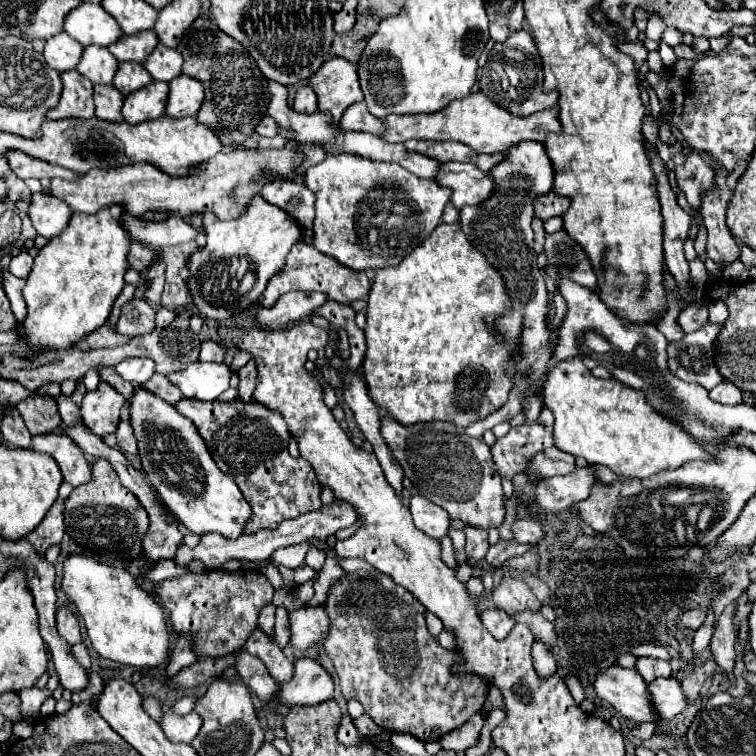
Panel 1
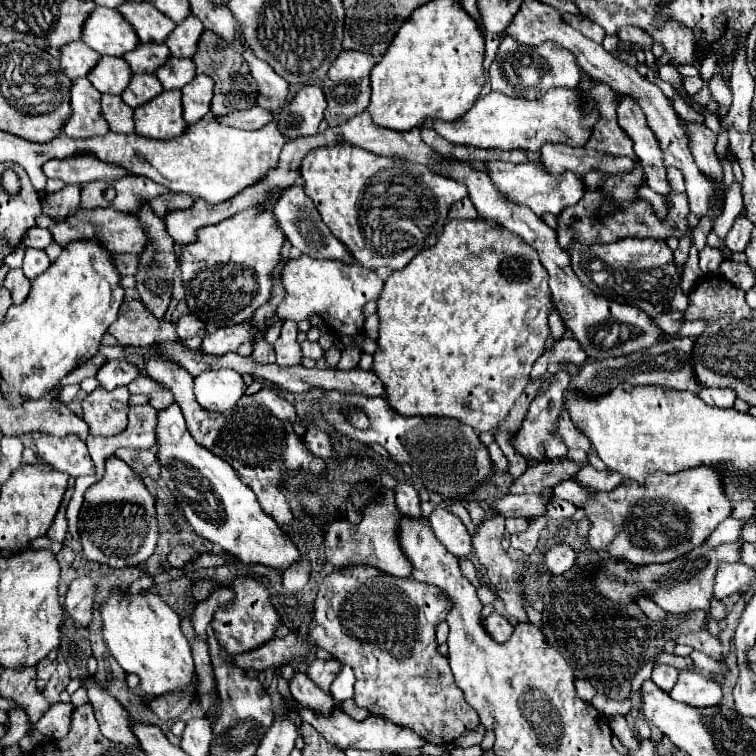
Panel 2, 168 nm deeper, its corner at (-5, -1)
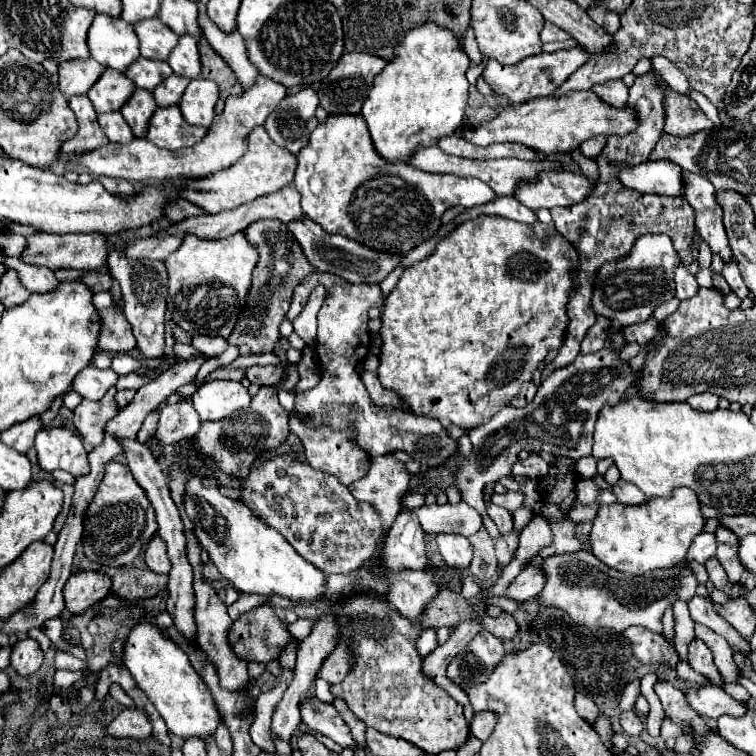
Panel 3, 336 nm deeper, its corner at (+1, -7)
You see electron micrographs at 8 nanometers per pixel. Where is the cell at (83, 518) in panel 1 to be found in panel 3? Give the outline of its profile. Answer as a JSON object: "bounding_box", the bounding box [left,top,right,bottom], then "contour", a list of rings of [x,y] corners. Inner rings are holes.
{"bounding_box":[84,461,158,567],"contour":[[[112,461],[106,467],[104,479],[84,515],[84,553],[94,563],[106,567],[122,567],[132,563],[142,547],[156,535],[158,523],[144,489],[132,477],[128,465]]]}

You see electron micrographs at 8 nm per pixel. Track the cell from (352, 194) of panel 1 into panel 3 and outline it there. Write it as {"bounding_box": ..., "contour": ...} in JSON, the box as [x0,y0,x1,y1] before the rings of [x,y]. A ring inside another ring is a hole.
{"bounding_box":[294,115,496,253],"contour":[[[328,115],[328,119],[312,131],[308,145],[298,153],[294,187],[302,197],[304,213],[312,221],[320,223],[324,231],[332,235],[346,235],[376,251],[392,253],[408,253],[416,245],[428,241],[440,229],[440,217],[448,207],[462,205],[470,209],[474,205],[484,205],[496,199],[496,195],[492,195],[492,187],[480,183],[480,179],[434,175],[414,169],[410,163],[384,163],[384,159],[380,159],[372,147],[368,127],[360,115]]]}

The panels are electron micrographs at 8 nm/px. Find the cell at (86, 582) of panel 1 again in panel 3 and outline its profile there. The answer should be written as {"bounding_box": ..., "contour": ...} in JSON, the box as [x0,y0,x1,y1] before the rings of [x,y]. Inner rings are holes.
{"bounding_box":[124,611,222,739],"contour":[[[166,611],[156,615],[156,625],[144,621],[136,623],[124,645],[124,665],[130,669],[132,677],[136,679],[136,685],[148,695],[148,699],[160,711],[170,733],[182,739],[190,739],[190,737],[206,739],[212,737],[218,725],[222,723],[222,713],[212,693],[208,691],[208,685],[190,667],[190,661],[184,655],[184,651],[174,641],[162,635],[162,629],[170,627],[172,623],[174,621]]]}

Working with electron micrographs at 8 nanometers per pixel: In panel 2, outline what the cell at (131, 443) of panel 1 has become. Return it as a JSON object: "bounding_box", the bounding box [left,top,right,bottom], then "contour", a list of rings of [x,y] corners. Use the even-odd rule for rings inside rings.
{"bounding_box":[120,405,156,449],"contour":[[[138,405],[130,407],[128,413],[128,427],[120,435],[122,447],[132,447],[132,449],[150,449],[156,447],[156,409],[152,405]]]}

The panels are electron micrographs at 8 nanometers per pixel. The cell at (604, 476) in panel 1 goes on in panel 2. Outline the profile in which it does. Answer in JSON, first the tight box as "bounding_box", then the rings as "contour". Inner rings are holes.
{"bounding_box":[510,459,579,493],"contour":[[[570,459],[544,461],[540,465],[530,465],[522,477],[510,485],[510,493],[540,493],[546,487],[556,487],[560,481],[570,479],[579,470]]]}

